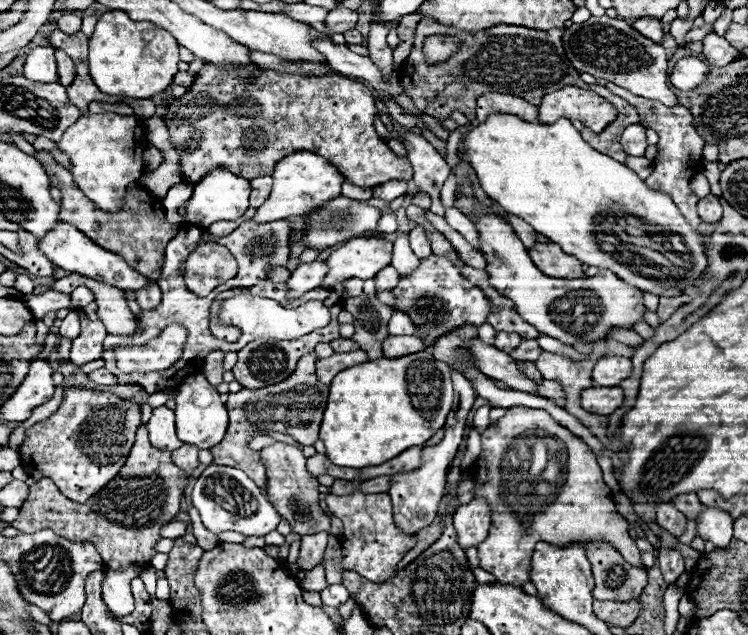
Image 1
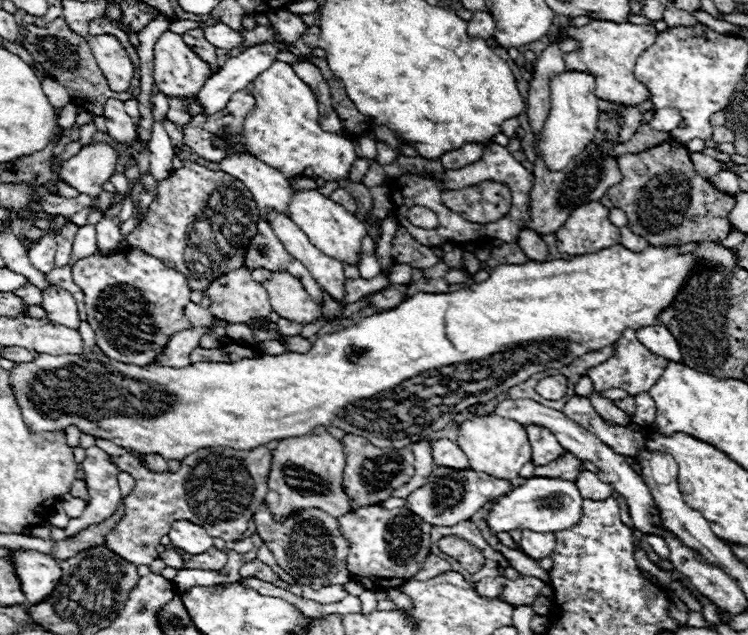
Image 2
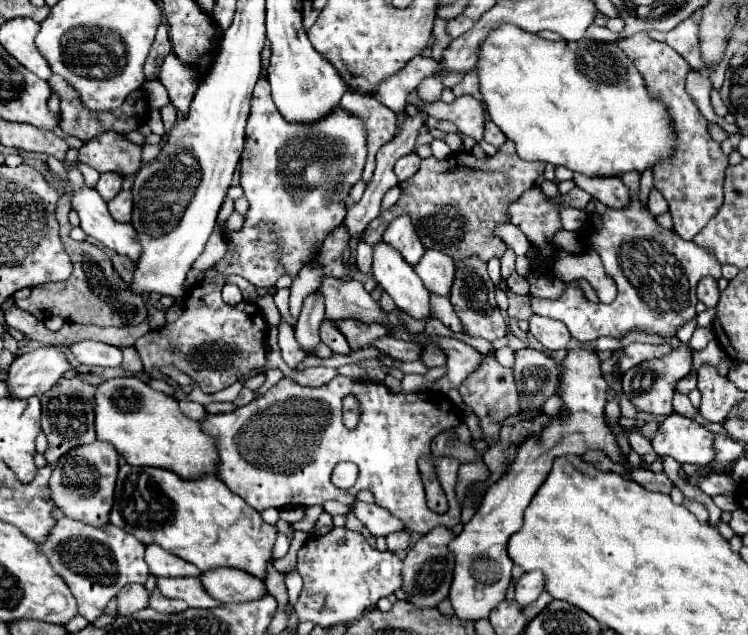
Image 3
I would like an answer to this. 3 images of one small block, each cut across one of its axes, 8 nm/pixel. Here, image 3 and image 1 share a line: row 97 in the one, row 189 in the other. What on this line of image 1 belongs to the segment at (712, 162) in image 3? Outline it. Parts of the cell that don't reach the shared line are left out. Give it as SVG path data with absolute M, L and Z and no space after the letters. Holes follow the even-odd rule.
M608 84L606 86L612 94L624 98L630 106L634 106L640 114L640 124L644 128L652 128L660 134L660 142L658 142L658 156L654 160L654 172L646 178L646 186L652 188L652 190L658 190L658 192L664 192L668 194L674 204L678 206L678 210L682 212L682 216L686 218L686 222L696 228L700 224L700 218L698 218L698 212L696 212L696 204L698 204L698 198L690 192L688 188L688 182L690 178L694 176L696 172L696 166L698 162L702 160L702 148L704 148L704 140L698 136L694 124L692 124L692 114L688 108L676 104L676 106L664 106L664 104L658 104L654 100L646 100L646 98L640 98L640 96L634 96L632 92L626 92L624 88L618 88L616 84Z

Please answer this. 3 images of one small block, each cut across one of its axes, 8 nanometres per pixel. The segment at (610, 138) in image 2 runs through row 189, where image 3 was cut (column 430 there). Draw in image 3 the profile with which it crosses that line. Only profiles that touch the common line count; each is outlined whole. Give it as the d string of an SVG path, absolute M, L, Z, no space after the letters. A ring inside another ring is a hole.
M438 526L430 534L422 536L406 554L404 566L402 566L402 590L406 592L406 600L414 604L416 608L436 608L444 598L448 598L450 582L452 582L452 568L454 568L454 556L448 550L448 542L454 538L454 534Z

